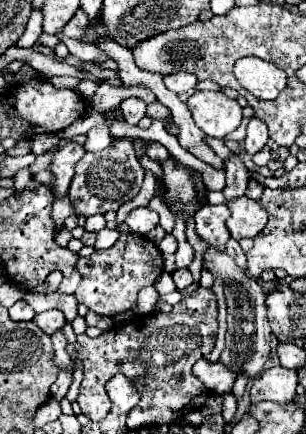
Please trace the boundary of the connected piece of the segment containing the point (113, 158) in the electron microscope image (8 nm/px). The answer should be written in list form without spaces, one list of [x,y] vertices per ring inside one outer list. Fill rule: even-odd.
[[[114,138],[114,142],[100,152],[86,152],[84,158],[76,164],[76,174],[72,178],[68,196],[74,204],[74,214],[82,216],[94,216],[104,214],[108,210],[118,210],[124,202],[132,200],[142,186],[144,180],[144,168],[140,166],[132,138]]]

